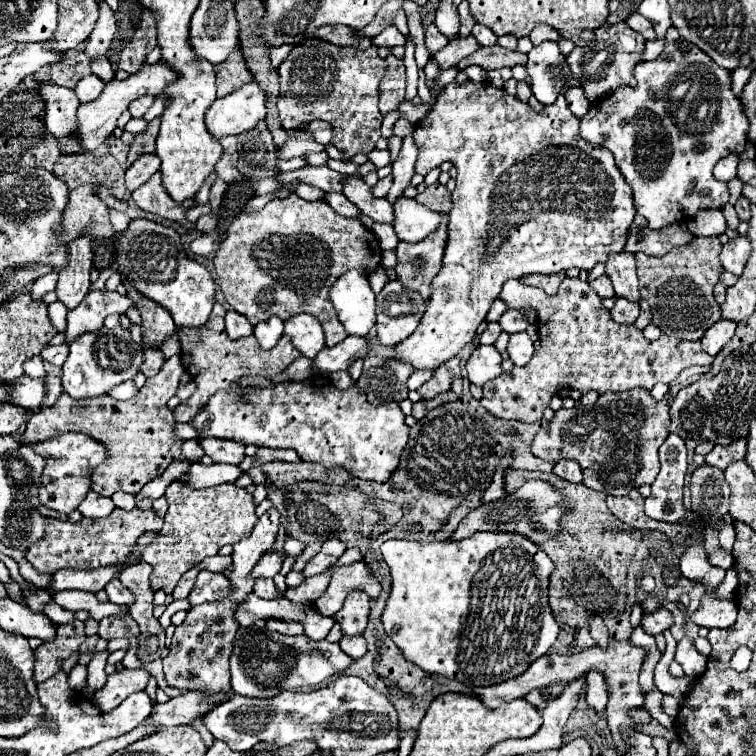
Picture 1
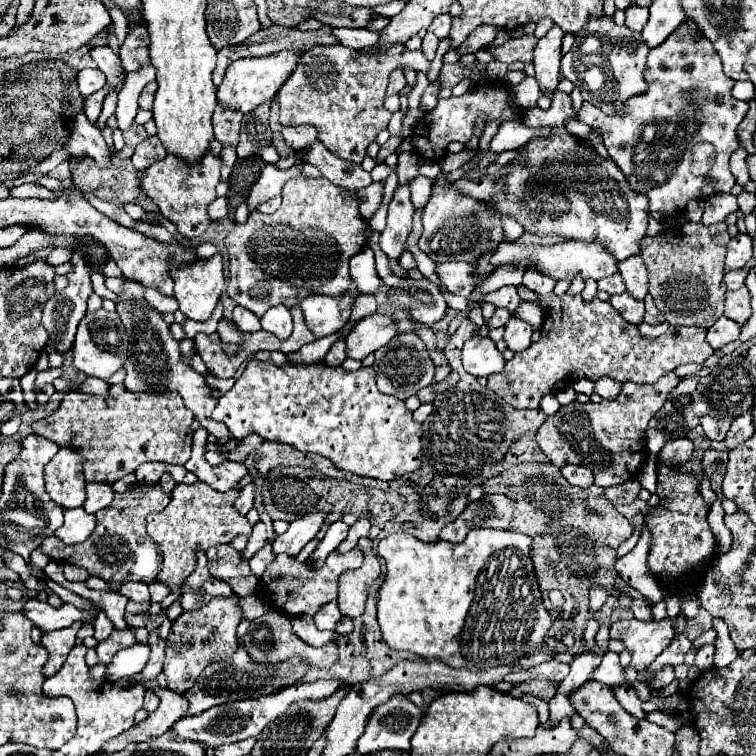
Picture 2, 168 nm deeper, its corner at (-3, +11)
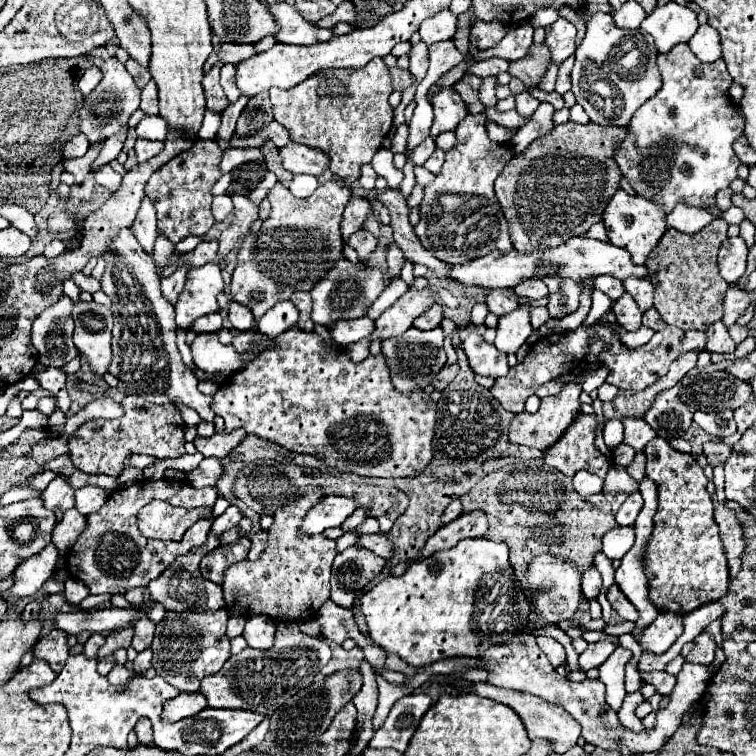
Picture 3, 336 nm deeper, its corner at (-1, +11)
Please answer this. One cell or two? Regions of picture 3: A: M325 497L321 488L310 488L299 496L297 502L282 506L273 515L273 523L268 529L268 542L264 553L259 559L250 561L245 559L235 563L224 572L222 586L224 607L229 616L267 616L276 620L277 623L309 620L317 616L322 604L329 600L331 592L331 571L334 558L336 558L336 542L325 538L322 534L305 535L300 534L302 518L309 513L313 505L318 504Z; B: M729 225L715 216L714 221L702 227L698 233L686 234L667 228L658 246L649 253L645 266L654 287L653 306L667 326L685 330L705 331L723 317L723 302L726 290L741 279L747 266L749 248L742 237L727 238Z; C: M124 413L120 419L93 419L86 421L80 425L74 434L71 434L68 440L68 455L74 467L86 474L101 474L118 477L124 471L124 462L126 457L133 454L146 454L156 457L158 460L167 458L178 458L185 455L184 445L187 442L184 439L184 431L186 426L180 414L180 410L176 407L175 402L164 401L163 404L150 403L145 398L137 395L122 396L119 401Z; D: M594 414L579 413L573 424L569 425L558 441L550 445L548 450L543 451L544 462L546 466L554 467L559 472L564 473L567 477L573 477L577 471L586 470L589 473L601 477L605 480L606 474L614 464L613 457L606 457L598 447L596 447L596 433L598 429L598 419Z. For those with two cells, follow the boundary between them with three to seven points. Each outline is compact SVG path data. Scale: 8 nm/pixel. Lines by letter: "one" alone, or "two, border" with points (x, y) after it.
A: one
B: two, border (727, 238), (719, 247), (716, 262), (719, 274), (730, 286)
C: one
D: one

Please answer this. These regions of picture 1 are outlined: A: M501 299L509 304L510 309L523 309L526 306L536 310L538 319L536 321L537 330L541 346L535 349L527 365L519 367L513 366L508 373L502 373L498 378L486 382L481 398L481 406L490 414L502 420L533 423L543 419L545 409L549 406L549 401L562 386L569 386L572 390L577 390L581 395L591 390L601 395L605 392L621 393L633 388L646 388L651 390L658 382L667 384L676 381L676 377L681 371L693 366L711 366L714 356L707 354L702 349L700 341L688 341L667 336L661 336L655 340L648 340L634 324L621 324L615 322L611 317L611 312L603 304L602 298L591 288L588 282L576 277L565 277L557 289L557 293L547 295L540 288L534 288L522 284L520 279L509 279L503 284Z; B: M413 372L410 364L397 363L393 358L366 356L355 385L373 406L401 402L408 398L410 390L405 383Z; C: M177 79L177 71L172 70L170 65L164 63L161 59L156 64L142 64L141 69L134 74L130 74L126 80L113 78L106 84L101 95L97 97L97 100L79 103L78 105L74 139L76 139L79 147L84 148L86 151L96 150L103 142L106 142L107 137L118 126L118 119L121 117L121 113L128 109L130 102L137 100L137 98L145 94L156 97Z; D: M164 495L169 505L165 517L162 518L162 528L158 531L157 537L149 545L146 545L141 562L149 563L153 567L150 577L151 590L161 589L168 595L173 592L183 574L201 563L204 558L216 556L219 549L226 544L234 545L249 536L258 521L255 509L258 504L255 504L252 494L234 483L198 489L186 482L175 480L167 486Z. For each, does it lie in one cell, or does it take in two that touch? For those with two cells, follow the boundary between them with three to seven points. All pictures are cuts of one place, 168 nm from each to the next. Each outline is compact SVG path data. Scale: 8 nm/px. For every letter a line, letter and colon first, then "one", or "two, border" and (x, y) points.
A: one
B: one
C: one
D: one

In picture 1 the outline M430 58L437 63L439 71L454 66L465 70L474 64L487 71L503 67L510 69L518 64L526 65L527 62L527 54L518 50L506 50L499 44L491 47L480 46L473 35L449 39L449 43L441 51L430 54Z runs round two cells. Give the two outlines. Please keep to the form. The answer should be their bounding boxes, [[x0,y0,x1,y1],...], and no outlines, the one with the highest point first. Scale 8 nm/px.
[[430,36,480,71],[458,44,527,70]]

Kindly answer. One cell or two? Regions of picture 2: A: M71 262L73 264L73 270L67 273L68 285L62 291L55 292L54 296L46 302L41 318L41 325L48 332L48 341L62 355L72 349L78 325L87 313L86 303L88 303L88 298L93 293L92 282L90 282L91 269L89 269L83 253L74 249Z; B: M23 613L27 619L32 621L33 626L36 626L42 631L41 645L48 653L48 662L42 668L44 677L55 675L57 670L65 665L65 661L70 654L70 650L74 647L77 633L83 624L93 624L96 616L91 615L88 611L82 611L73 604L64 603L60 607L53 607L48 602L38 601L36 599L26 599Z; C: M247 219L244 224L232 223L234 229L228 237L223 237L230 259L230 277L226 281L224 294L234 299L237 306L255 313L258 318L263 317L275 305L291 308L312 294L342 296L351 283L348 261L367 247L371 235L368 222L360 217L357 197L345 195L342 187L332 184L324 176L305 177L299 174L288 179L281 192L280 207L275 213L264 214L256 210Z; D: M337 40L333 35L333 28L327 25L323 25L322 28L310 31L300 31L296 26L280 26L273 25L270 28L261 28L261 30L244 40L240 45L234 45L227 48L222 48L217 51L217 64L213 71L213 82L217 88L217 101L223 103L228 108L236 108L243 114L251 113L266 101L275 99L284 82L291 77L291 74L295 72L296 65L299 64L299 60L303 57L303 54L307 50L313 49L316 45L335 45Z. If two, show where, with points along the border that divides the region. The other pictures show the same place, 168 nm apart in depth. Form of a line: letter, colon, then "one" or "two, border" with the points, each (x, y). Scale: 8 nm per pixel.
A: one
B: two, border (81, 625), (77, 622), (43, 634)
C: one
D: two, border (305, 51), (290, 48), (261, 56), (237, 58), (225, 69), (220, 84), (216, 87)

